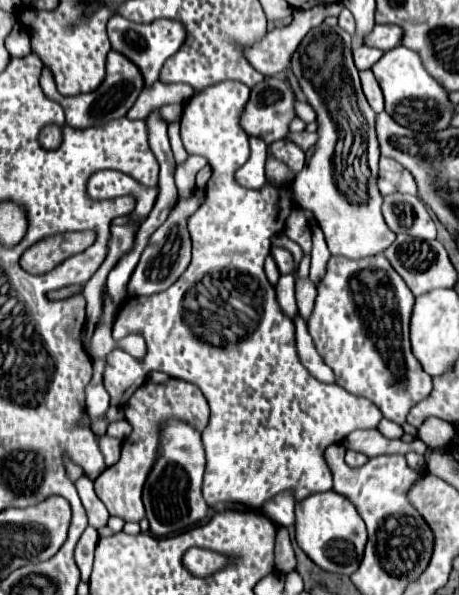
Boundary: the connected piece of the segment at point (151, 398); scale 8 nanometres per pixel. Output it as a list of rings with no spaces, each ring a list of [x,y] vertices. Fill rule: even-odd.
[[[173,378],[165,384],[145,382],[125,404],[125,418],[133,426],[133,432],[129,434],[129,438],[123,440],[119,462],[115,466],[109,466],[95,480],[95,492],[111,516],[119,516],[125,522],[141,522],[145,518],[141,494],[143,494],[145,478],[149,476],[153,462],[157,462],[163,422],[179,420],[189,426],[195,426],[197,432],[203,432],[209,422],[209,404],[201,394],[201,390],[189,382],[173,380]]]

